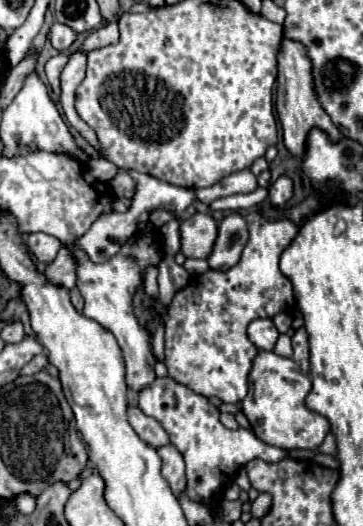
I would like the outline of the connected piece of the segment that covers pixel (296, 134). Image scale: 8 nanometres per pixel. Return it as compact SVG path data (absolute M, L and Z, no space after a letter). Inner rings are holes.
M282 38L280 48L278 48L276 110L278 110L278 118L282 122L282 130L284 130L284 144L286 144L288 152L292 152L294 156L302 156L306 136L312 126L322 128L332 140L340 138L338 128L332 124L330 116L324 112L324 108L316 96L316 88L314 88L314 80L312 80L312 62L308 60L308 52L306 52L304 44L300 44L298 40Z

